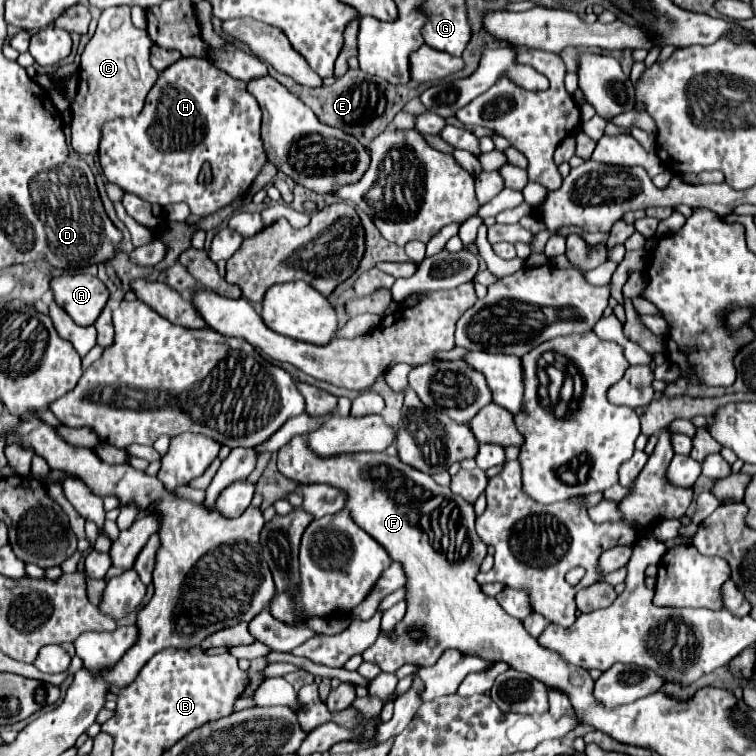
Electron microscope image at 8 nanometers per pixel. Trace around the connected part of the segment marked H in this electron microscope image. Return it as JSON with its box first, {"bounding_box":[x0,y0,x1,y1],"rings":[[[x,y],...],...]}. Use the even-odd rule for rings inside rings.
{"bounding_box":[99,57,267,217],"rings":[[[181,57],[159,73],[147,95],[145,107],[137,117],[105,123],[99,145],[99,163],[109,183],[119,185],[125,193],[159,205],[185,201],[193,215],[207,217],[245,195],[267,163],[261,141],[261,107],[243,81],[233,79],[203,57]],[[205,163],[211,165],[213,177],[209,183],[199,183],[199,171]]]}

